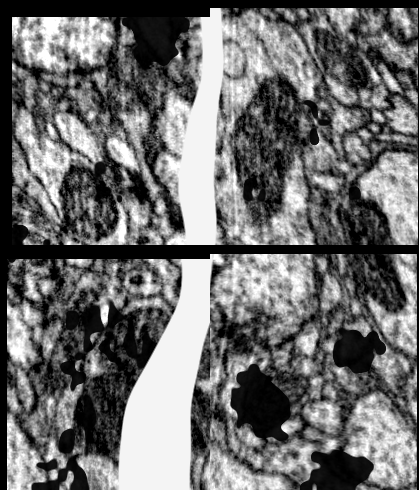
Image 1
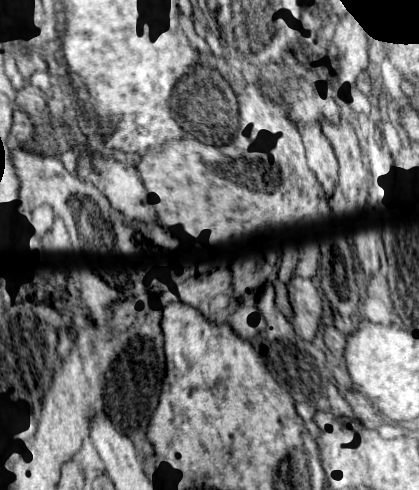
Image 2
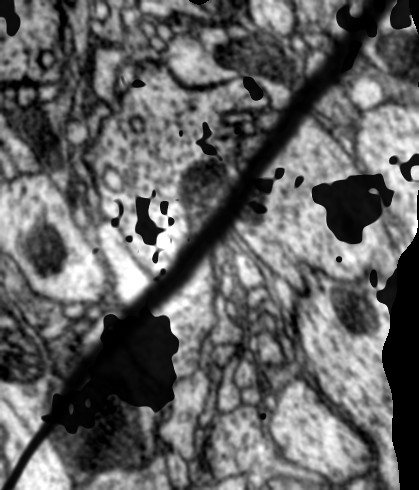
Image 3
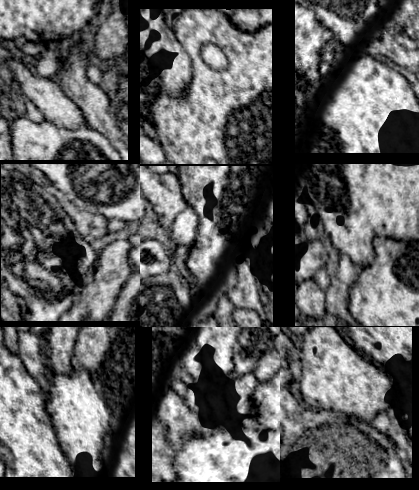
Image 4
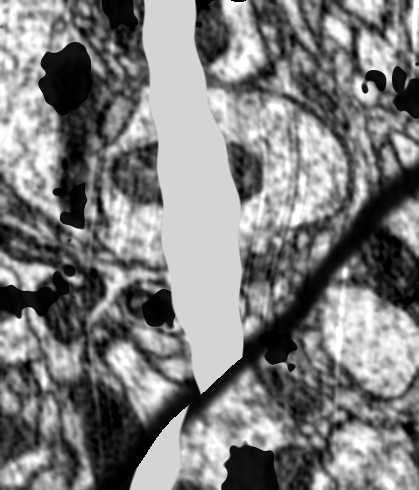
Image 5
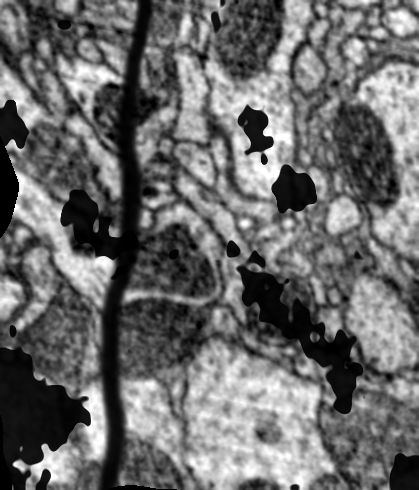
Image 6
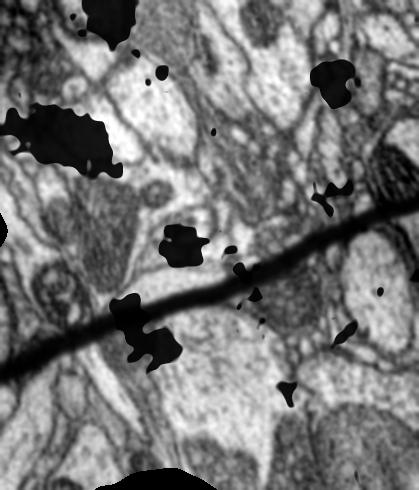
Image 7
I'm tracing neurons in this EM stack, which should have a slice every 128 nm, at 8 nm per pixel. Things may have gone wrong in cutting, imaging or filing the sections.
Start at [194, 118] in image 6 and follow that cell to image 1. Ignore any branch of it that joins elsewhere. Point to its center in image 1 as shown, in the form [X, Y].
[176, 125]

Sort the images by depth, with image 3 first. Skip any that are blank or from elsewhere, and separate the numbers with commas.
3, 4, 1, 6, 7, 2, 5

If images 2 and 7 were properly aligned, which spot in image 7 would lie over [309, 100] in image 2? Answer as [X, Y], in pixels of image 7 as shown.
[272, 22]

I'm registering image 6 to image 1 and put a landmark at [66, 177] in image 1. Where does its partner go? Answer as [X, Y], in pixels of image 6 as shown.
[100, 96]

